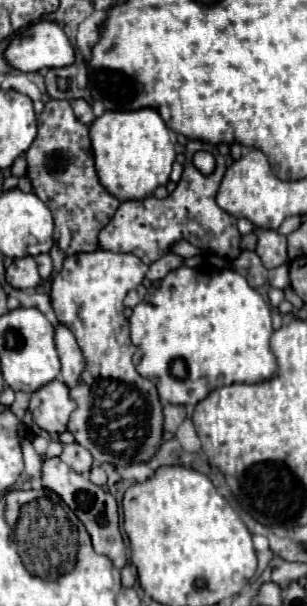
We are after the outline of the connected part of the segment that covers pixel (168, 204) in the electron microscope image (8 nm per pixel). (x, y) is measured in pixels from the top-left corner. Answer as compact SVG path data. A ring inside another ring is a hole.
M200 140L188 142L186 152L188 152L186 154L188 164L184 166L184 172L176 190L164 200L148 196L144 200L122 202L118 206L118 212L110 220L110 224L102 228L102 232L98 234L100 248L110 252L130 252L138 256L144 264L156 262L164 252L170 252L172 244L180 240L188 240L190 244L198 246L202 252L218 254L222 258L228 256L228 260L240 254L240 232L236 228L236 218L232 218L228 212L224 212L216 204L216 192L228 168L228 158L224 158L212 144L206 144ZM198 150L206 150L214 154L216 158L214 174L204 176L192 166L192 154Z

